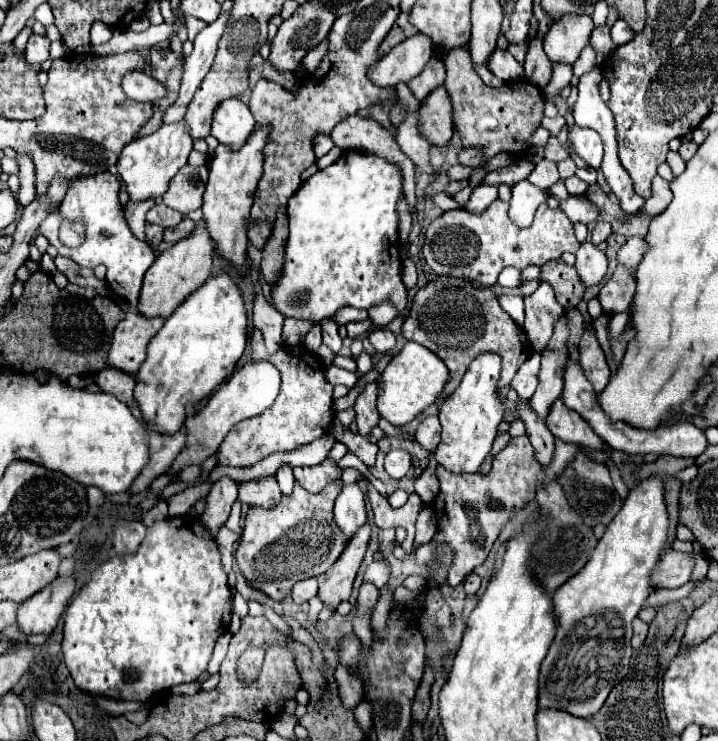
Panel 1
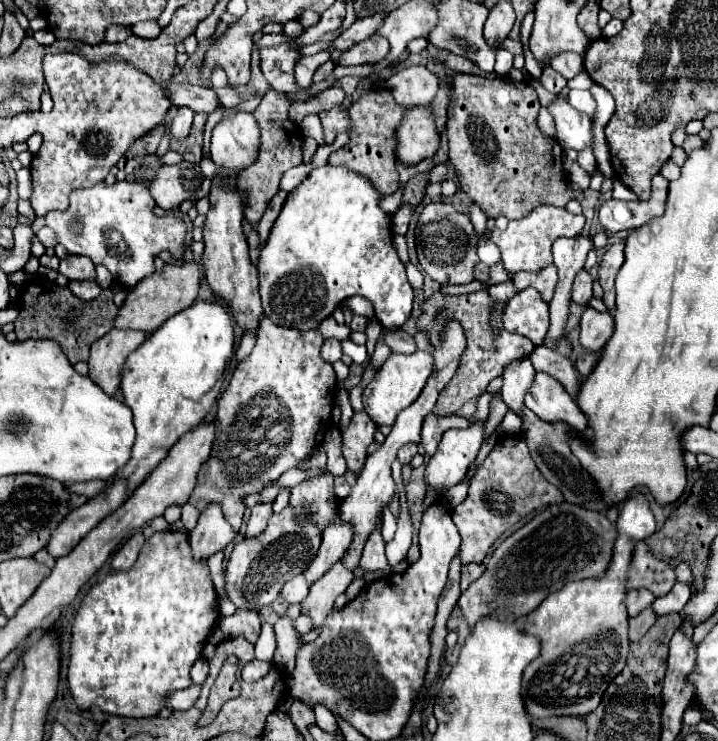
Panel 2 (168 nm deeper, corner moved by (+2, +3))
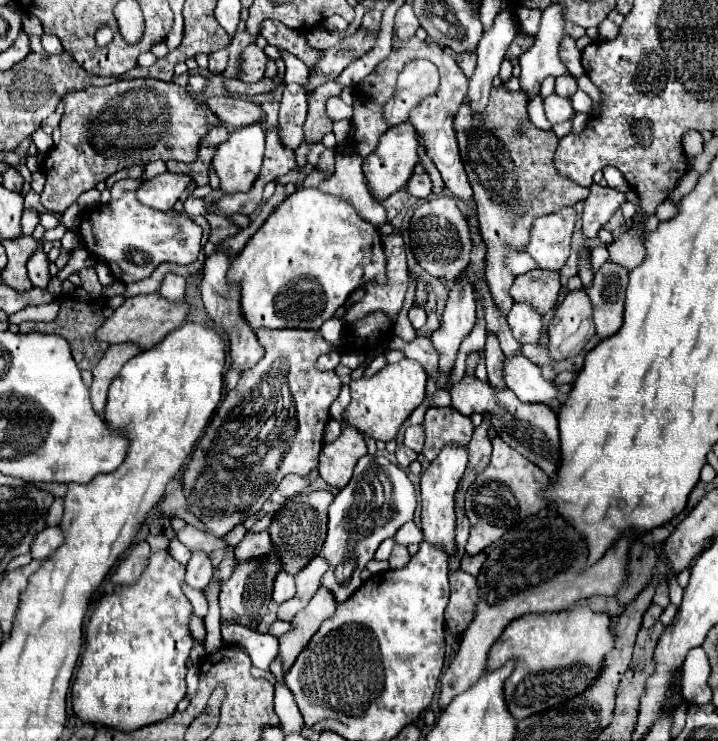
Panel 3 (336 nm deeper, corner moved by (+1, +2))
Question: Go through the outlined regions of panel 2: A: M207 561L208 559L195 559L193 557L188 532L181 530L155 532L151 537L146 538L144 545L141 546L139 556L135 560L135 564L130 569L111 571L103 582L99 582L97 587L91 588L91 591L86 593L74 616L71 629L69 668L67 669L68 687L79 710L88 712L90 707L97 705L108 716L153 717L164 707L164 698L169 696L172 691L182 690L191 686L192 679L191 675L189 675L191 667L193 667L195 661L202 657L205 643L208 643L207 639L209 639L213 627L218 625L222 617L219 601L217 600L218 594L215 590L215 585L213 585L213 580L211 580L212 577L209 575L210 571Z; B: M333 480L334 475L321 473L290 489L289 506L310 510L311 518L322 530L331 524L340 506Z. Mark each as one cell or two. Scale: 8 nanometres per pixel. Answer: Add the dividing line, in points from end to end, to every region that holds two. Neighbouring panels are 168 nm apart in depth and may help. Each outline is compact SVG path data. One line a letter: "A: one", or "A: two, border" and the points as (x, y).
A: one
B: one

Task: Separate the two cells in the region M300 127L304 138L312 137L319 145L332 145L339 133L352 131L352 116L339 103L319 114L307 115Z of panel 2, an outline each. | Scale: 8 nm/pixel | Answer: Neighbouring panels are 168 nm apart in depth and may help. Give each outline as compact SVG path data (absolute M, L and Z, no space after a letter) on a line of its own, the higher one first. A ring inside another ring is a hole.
M342 103L318 114L323 124L324 141L332 145L339 133L350 133L352 131L352 116L343 109Z
M309 114L301 120L300 127L304 138L312 137L319 145L325 145L323 124L318 114Z

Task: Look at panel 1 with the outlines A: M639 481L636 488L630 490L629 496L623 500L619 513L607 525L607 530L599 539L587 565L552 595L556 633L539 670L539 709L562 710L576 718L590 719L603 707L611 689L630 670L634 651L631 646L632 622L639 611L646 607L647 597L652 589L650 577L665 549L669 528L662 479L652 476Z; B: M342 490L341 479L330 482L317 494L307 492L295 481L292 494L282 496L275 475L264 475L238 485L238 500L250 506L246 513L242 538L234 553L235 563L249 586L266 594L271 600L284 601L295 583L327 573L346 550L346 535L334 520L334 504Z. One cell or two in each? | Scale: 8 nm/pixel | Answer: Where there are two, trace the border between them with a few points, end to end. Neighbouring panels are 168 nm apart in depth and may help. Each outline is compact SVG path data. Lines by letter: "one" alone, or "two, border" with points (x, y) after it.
A: one
B: two, border (282, 496), (276, 506), (266, 509), (258, 506), (250, 507)

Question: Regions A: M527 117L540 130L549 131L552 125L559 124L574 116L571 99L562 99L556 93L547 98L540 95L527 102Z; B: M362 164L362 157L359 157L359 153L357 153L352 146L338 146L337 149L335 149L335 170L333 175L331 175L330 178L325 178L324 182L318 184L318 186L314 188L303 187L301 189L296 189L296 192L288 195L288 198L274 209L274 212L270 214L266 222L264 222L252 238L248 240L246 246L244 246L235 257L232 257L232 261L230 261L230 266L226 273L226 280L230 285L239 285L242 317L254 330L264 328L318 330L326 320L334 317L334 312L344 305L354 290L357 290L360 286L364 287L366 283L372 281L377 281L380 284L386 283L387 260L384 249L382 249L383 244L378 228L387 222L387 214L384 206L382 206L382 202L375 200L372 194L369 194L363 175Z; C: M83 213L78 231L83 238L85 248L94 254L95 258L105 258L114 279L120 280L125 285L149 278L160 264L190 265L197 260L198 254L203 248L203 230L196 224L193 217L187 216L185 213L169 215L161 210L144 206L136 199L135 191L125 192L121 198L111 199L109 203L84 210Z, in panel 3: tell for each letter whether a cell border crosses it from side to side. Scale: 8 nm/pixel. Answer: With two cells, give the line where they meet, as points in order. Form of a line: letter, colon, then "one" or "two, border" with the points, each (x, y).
A: two, border (543, 99), (542, 105), (545, 117), (553, 124)
B: two, border (315, 187), (325, 193), (330, 193), (343, 199), (364, 220), (371, 223), (377, 229)
C: one

